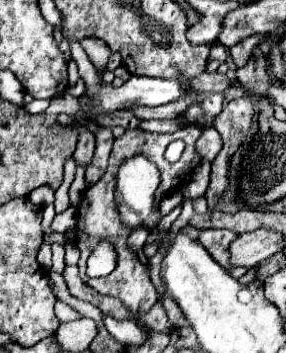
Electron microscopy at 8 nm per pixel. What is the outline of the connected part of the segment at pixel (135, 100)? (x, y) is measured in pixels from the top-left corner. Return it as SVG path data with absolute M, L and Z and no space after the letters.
M69 39L69 47L71 47L71 57L79 65L79 75L85 81L85 93L83 93L83 97L87 101L85 101L85 107L81 107L75 113L75 117L81 119L81 121L91 121L89 119L89 111L93 111L95 115L107 115L107 113L113 113L113 111L123 111L123 109L133 107L133 105L139 105L139 107L163 105L163 103L175 101L175 99L179 99L179 97L185 95L175 79L169 79L167 81L167 79L153 79L153 77L137 77L137 75L131 75L121 87L115 87L113 83L105 83L101 79L101 73L91 65L91 61L89 61L87 53L83 51L81 43L75 41L75 39Z

